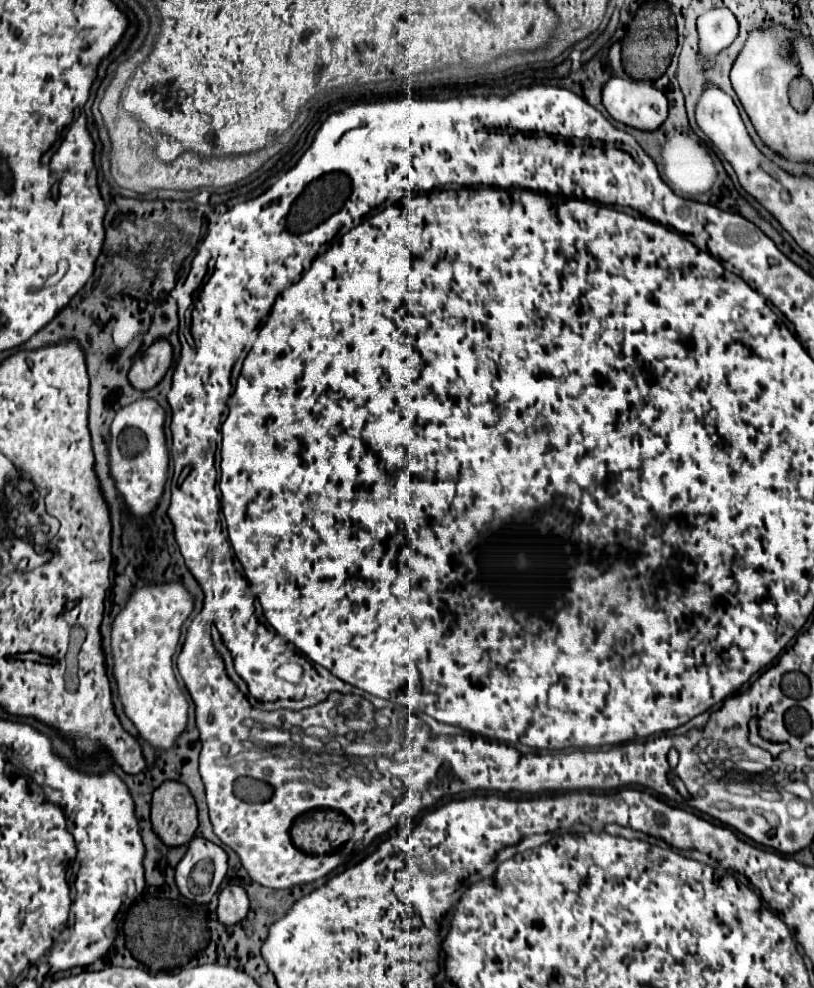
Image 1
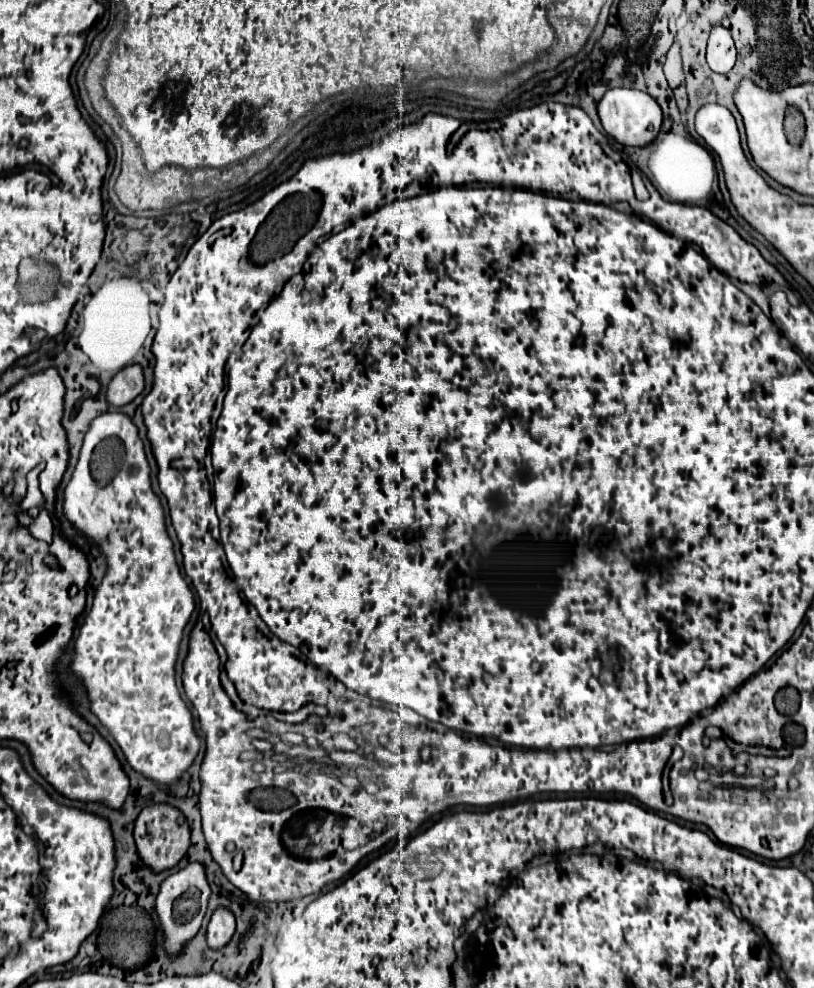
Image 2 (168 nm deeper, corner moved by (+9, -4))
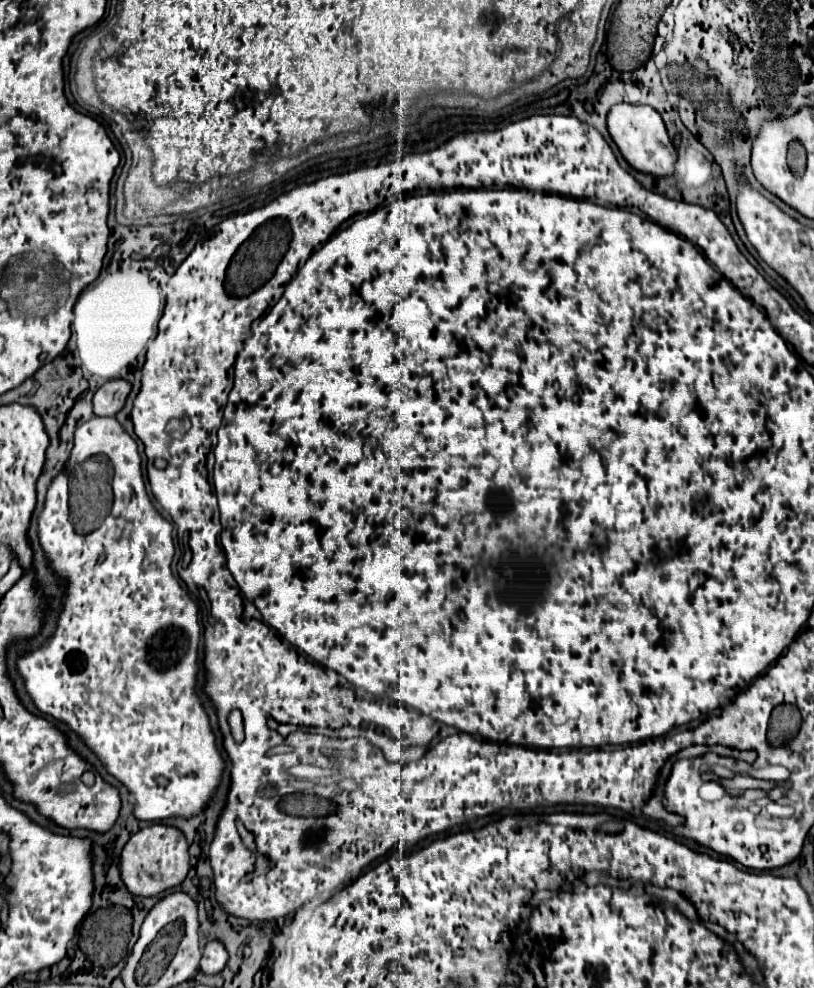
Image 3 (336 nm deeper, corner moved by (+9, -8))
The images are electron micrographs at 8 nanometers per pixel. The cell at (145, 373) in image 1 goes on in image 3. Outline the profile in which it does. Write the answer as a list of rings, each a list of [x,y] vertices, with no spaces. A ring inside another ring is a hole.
[[[110,380],[94,394],[94,414],[96,416],[114,416],[122,410],[126,396],[130,394],[130,382],[126,380]]]

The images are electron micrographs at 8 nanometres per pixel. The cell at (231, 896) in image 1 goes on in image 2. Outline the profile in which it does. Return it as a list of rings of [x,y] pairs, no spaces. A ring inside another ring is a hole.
[[[218,906],[214,910],[210,922],[208,922],[208,934],[206,934],[206,938],[208,938],[210,948],[218,950],[218,948],[226,946],[230,942],[232,934],[234,934],[234,930],[236,930],[236,918],[234,918],[234,914],[228,908]]]

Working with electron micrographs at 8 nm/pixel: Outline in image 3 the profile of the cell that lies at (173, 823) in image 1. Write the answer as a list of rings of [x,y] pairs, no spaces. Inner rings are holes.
[[[150,824],[142,828],[138,834],[134,834],[122,854],[120,854],[120,876],[126,886],[126,890],[132,896],[156,896],[164,890],[170,890],[184,882],[188,876],[188,842],[184,834],[172,826],[164,824]]]

